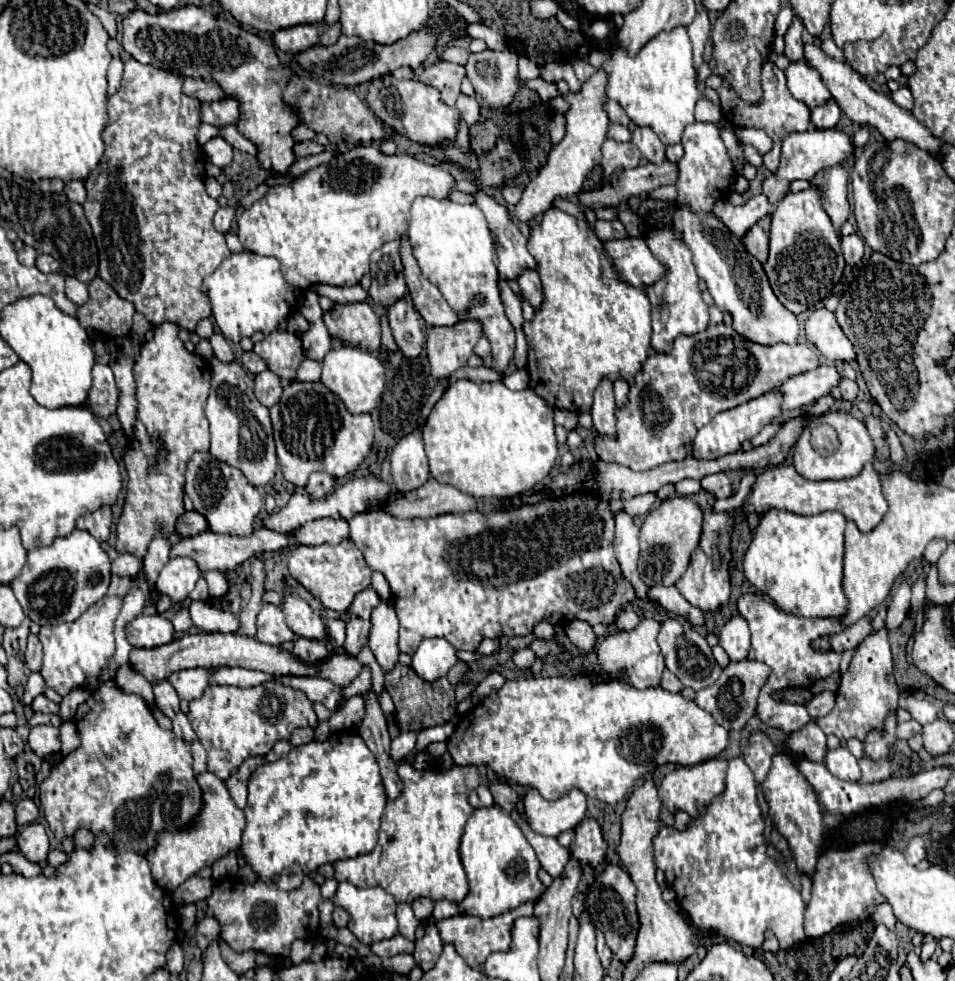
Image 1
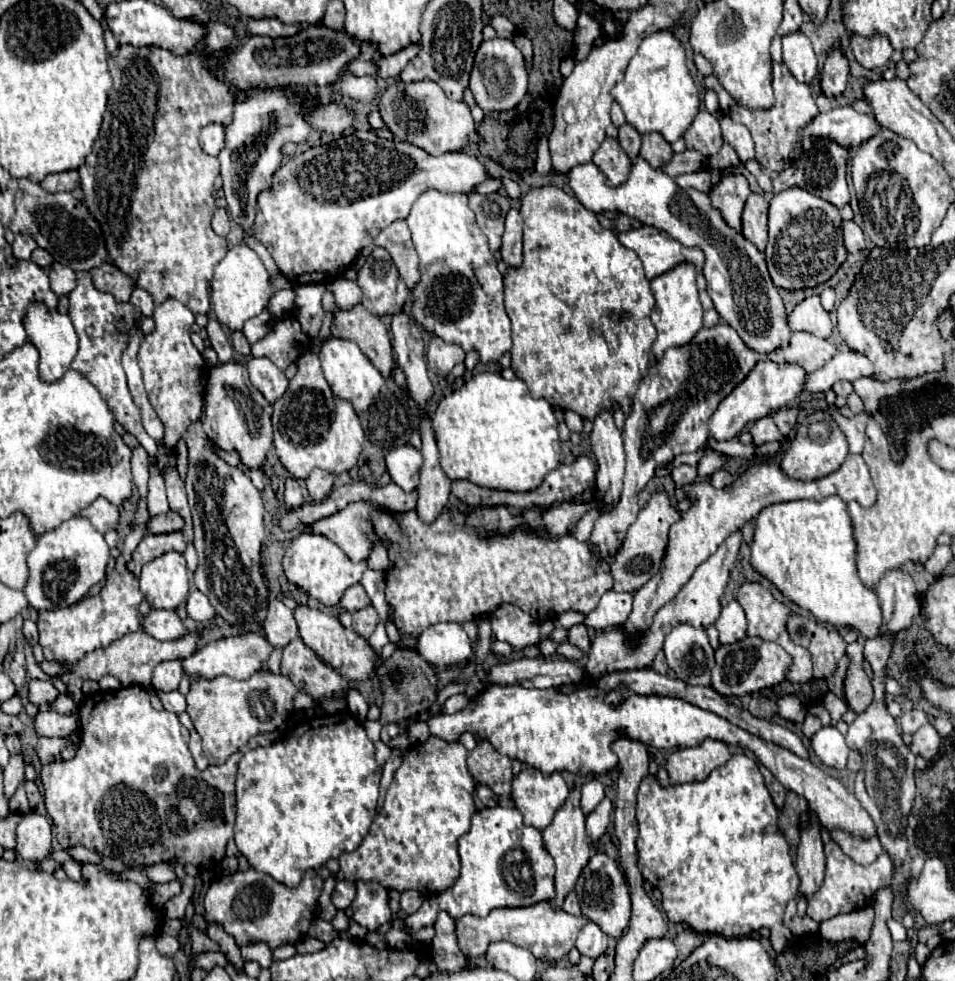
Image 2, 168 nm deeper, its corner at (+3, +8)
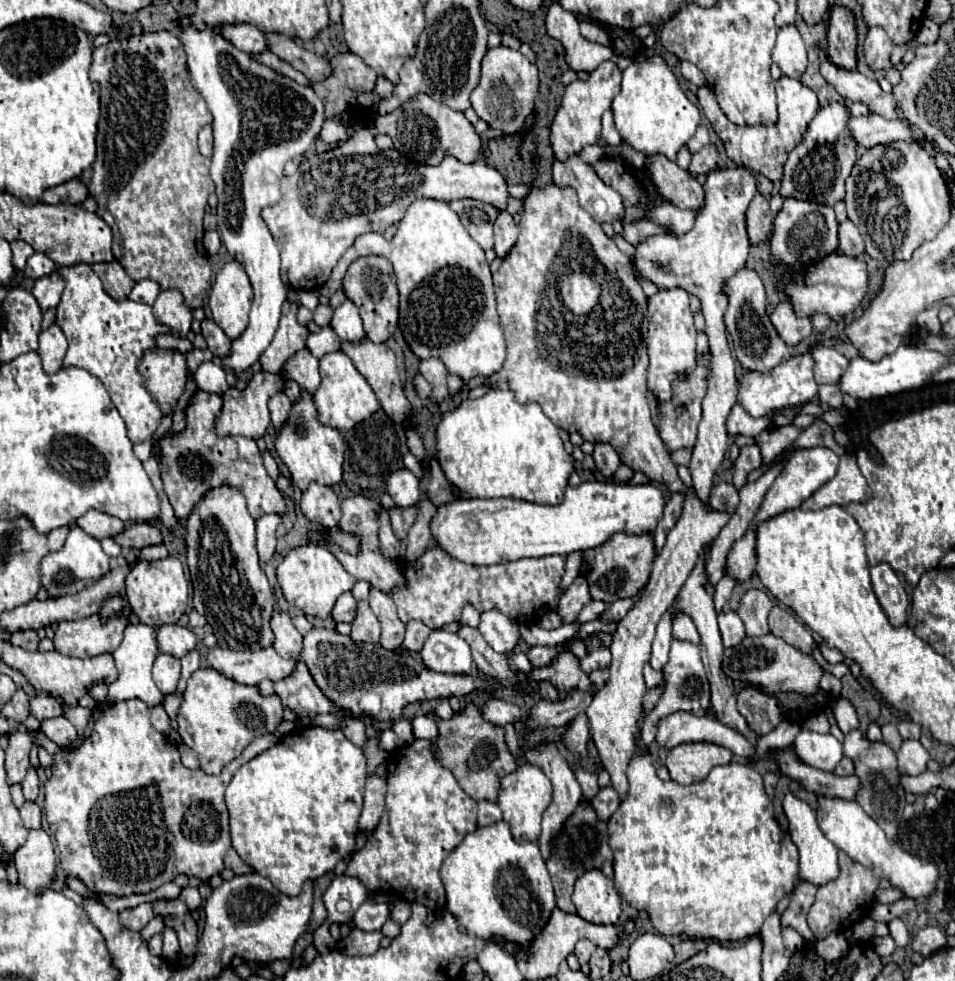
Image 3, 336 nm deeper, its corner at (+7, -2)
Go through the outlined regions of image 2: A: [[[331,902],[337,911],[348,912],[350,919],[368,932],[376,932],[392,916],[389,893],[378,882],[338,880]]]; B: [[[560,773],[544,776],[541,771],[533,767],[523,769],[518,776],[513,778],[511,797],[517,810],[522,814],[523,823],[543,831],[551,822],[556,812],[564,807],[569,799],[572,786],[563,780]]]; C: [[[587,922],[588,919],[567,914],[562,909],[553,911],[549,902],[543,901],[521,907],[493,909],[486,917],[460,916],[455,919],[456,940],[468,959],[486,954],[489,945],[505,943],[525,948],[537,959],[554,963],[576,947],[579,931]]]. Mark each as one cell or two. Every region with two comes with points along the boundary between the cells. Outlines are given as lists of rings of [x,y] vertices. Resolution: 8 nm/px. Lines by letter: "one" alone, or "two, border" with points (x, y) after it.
A: two, border (354, 881), (353, 899), (349, 905), (348, 912)
B: one
C: one

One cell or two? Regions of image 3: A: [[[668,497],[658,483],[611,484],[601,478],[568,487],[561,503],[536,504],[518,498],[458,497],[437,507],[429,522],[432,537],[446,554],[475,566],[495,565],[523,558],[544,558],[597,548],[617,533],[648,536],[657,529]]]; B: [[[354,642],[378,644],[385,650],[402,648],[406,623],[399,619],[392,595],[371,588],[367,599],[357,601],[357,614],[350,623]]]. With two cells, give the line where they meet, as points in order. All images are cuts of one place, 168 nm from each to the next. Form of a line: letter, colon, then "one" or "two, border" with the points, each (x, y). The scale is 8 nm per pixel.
A: one
B: two, border (366, 599), (380, 626), (380, 642)

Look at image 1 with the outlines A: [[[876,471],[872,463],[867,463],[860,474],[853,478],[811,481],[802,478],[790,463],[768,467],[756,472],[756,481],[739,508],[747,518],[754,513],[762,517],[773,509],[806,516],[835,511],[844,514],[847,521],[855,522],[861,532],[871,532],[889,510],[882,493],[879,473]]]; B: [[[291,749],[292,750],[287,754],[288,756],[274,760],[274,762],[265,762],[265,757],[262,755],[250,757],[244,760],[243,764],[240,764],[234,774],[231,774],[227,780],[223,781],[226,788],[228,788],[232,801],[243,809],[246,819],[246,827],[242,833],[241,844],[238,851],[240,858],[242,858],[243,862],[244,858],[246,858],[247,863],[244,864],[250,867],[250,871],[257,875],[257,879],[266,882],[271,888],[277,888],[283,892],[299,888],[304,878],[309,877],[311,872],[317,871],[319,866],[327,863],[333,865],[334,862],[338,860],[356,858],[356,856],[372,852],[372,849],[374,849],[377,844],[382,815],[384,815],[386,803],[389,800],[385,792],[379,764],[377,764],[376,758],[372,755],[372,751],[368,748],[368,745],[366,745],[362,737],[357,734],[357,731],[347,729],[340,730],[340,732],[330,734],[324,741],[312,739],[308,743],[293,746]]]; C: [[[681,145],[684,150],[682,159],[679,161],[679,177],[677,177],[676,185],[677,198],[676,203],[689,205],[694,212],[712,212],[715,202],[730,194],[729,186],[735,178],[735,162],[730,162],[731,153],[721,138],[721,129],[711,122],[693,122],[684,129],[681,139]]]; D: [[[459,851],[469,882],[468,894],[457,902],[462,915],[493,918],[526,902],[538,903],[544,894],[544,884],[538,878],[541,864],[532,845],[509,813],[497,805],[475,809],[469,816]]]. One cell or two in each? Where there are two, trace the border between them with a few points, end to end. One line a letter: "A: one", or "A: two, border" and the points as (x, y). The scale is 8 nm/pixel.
A: one
B: two, border (264, 762), (260, 763), (249, 774), (246, 783), (246, 802), (243, 808)
C: one
D: one

